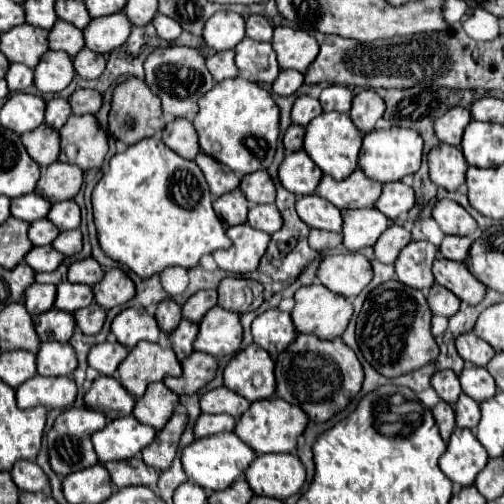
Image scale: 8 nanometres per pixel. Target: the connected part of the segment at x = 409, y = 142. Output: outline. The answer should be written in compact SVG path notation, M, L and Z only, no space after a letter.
M374 129L362 137L362 149L360 149L360 169L364 175L378 183L390 183L400 181L404 175L416 173L420 169L422 161L422 137L412 129Z

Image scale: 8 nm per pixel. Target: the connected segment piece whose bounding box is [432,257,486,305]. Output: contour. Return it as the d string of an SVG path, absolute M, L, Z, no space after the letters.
M438 257L432 265L432 273L436 283L450 289L460 301L468 305L476 305L484 299L486 287L478 283L474 275L470 275L464 261L448 261L444 257Z

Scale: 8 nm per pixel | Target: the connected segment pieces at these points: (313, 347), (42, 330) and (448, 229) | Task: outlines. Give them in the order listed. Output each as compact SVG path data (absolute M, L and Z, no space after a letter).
M298 335L282 355L276 357L276 397L294 403L306 411L308 419L314 423L324 423L358 395L364 371L356 353L338 337L338 339L318 339L316 335Z
M48 309L36 317L36 333L42 341L66 343L74 333L76 321L72 313L62 309Z
M450 199L436 201L432 207L432 217L446 235L472 235L478 229L470 213Z

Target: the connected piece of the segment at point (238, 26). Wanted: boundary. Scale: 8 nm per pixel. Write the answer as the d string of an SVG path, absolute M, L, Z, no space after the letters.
M218 11L206 21L202 37L206 45L216 51L234 49L238 41L246 37L244 17L234 11Z

